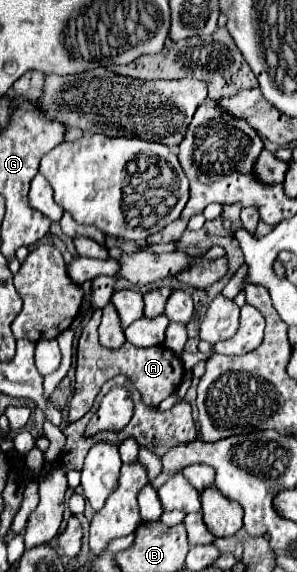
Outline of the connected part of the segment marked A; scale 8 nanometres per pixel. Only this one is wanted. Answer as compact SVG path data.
M94 310L92 318L84 324L82 328L82 336L78 342L78 368L76 368L76 384L74 384L74 396L70 402L70 412L68 412L68 420L76 422L80 420L94 404L94 398L98 396L102 384L118 374L124 374L132 380L134 388L142 394L142 402L146 406L158 406L164 398L168 398L170 394L176 392L176 388L180 386L182 378L184 378L184 366L182 360L158 346L158 348L136 348L130 342L126 342L122 348L118 350L106 350L100 346L98 342L98 324L100 324L100 310Z

